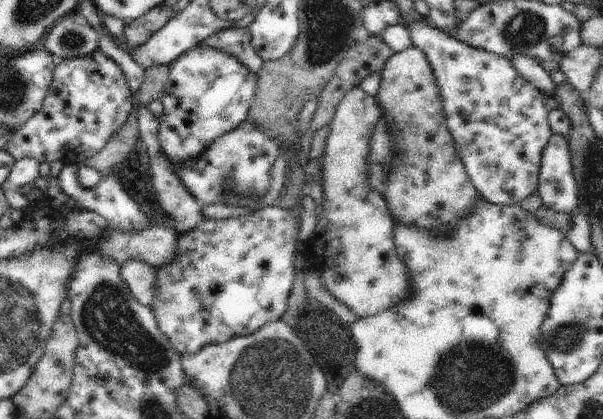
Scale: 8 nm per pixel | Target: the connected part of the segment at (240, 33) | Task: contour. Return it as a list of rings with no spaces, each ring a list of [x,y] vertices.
[[[227,27],[203,39],[197,46],[211,47],[216,51],[227,53],[244,64],[247,70],[255,75],[263,66],[264,60],[251,46],[251,39],[252,36],[248,28]]]

